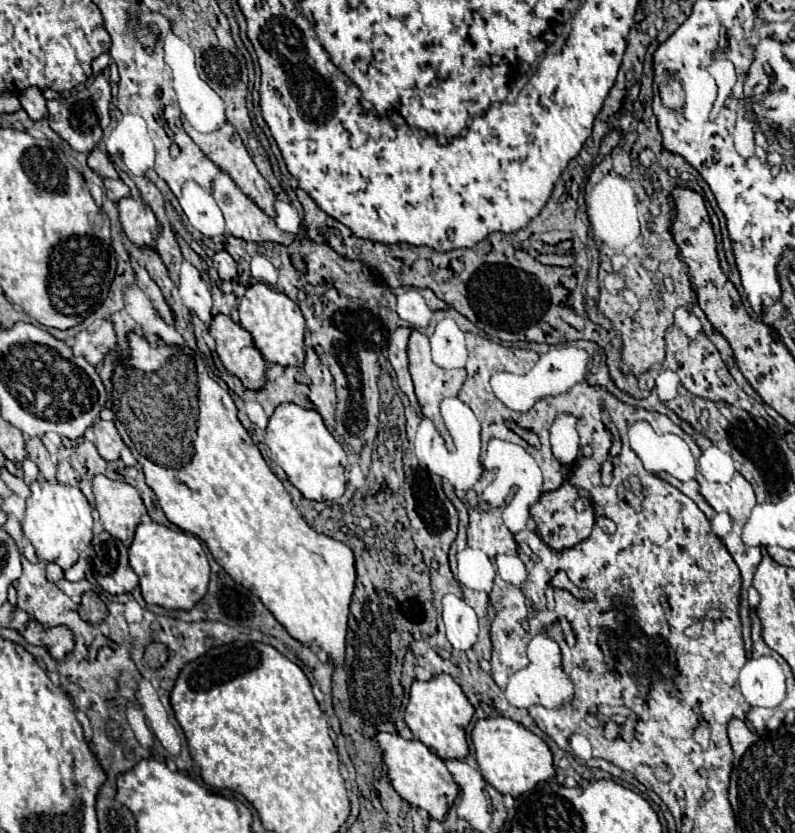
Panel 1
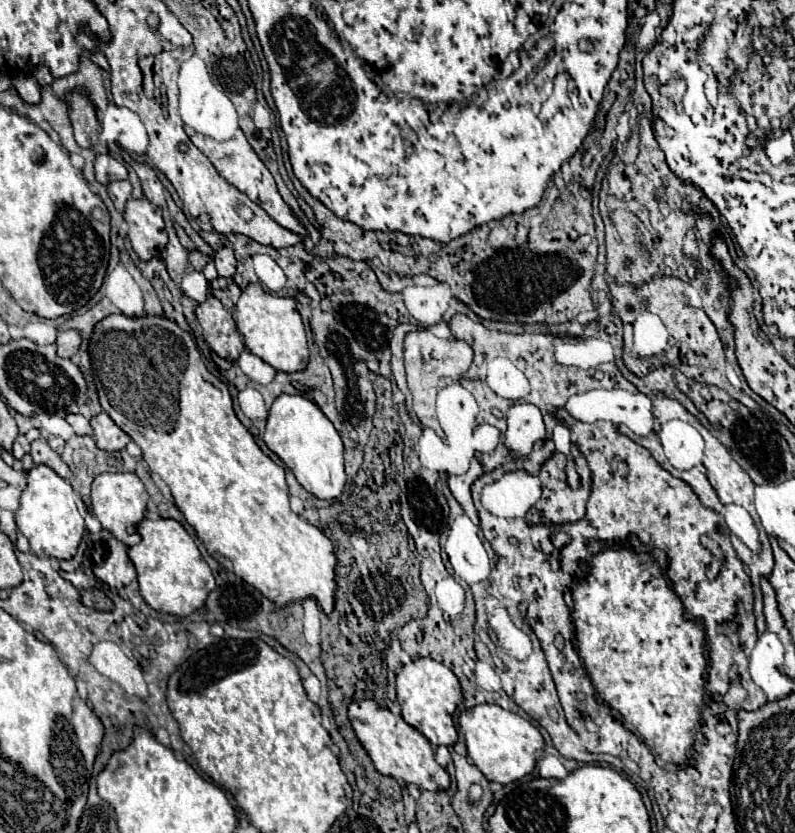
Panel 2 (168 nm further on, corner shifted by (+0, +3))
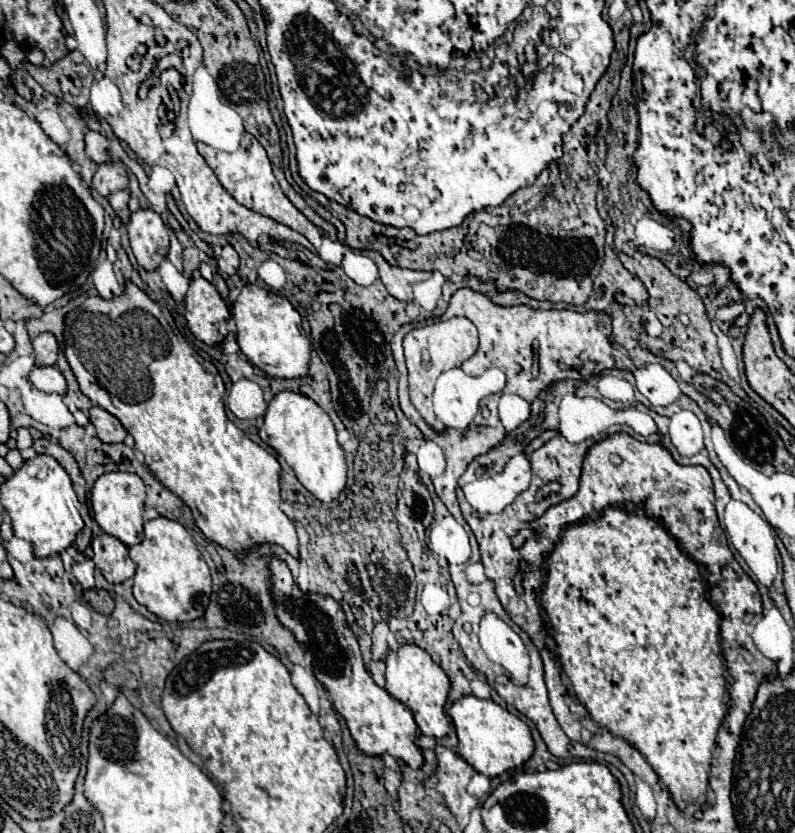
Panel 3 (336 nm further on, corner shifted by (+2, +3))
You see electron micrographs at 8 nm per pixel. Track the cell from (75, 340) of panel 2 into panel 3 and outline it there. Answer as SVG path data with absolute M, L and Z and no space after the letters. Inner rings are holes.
M41 333L33 339L33 351L37 365L55 365L59 353L59 341L53 333Z

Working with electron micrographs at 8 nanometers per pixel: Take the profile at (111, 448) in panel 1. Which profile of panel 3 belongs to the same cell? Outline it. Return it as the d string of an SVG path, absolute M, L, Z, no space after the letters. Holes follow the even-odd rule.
M91 407L89 411L89 421L95 425L97 429L97 437L105 443L123 443L127 437L127 431L123 429L123 425L105 409L101 407Z

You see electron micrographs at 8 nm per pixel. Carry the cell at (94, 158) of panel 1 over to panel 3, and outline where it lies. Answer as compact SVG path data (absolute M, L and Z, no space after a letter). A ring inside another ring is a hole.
M105 163L105 165L97 167L97 171L93 175L93 187L101 195L109 195L111 191L127 189L129 187L129 177L123 175L113 163Z

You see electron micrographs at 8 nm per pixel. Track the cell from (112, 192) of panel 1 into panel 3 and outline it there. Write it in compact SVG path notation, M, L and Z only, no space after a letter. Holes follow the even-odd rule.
M123 189L123 191L117 191L117 193L111 193L111 195L107 197L109 205L111 205L113 211L123 219L123 223L127 223L127 221L129 221L129 215L131 215L131 211L129 211L129 199L131 199L129 189Z

